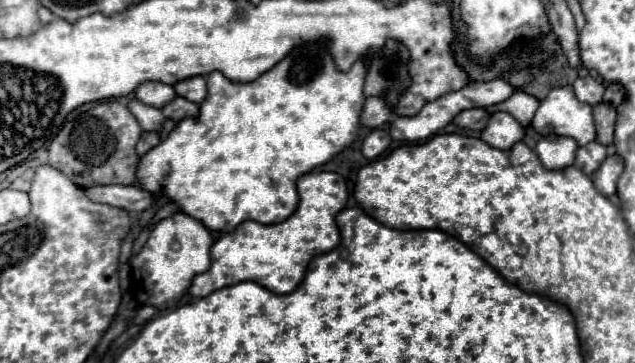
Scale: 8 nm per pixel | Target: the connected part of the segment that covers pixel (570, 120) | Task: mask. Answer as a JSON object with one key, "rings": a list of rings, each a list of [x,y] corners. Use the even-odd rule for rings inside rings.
{"rings":[[[570,85],[554,87],[546,99],[540,101],[530,127],[540,135],[562,135],[586,145],[596,139],[592,107],[580,103]]]}

